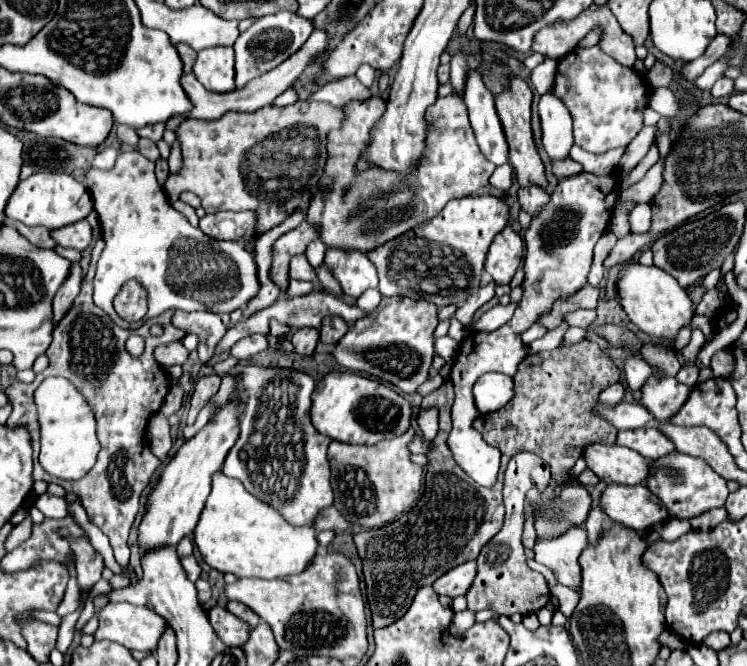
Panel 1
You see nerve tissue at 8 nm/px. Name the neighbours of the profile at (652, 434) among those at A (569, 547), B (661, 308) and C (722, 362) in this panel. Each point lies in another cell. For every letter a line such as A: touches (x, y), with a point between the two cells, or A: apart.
A: apart
B: apart
C: apart

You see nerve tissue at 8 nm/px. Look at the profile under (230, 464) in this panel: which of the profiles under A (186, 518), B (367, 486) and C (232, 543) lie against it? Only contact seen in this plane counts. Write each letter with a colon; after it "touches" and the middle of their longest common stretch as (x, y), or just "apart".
A: touches (237, 438)
B: touches (330, 473)
C: touches (264, 501)

